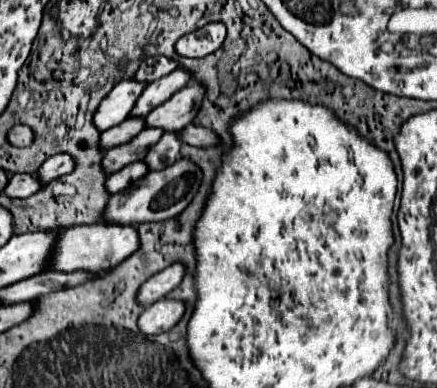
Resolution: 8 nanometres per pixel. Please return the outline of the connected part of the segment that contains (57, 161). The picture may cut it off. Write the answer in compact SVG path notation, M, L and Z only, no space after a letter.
M56 154L48 158L40 170L34 174L42 186L48 186L54 178L60 178L64 174L70 174L74 170L74 160L68 154Z

